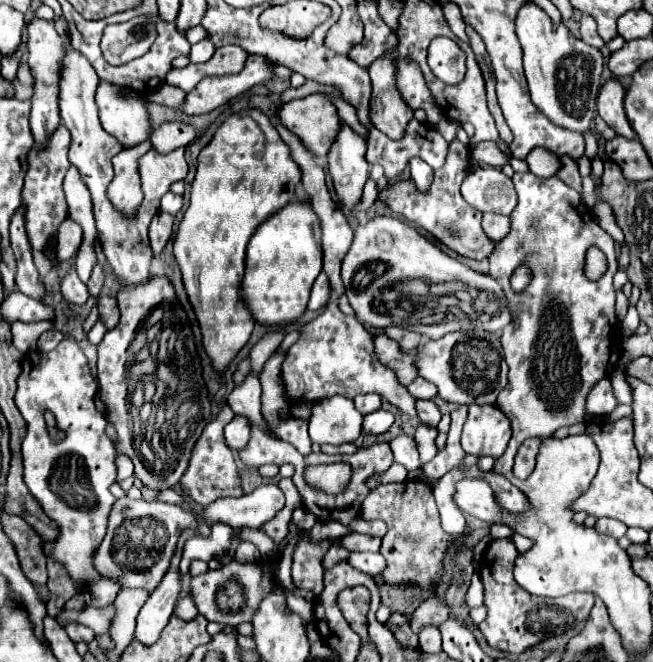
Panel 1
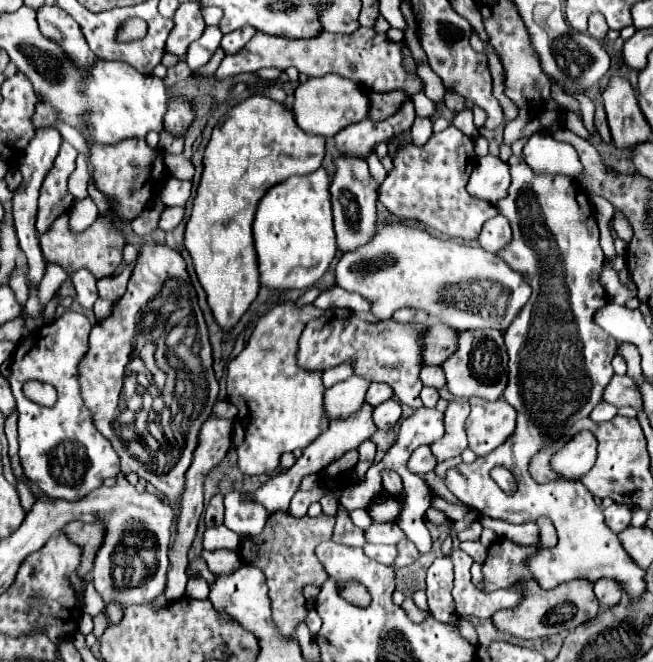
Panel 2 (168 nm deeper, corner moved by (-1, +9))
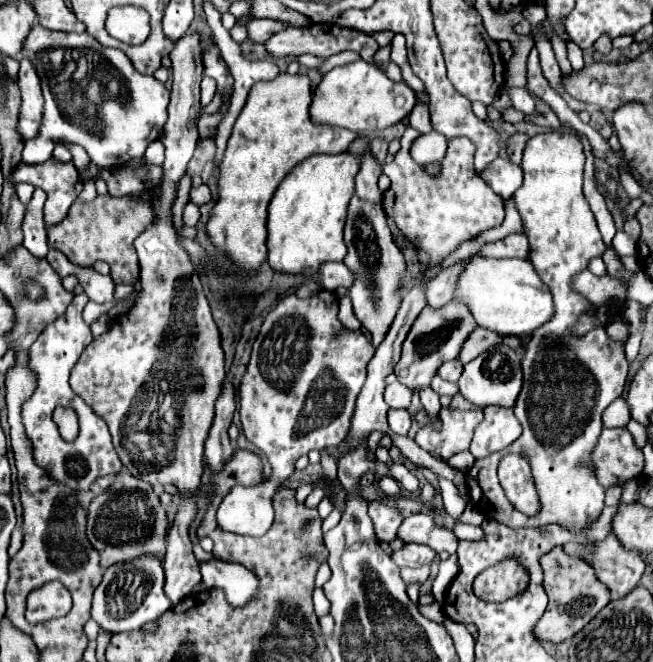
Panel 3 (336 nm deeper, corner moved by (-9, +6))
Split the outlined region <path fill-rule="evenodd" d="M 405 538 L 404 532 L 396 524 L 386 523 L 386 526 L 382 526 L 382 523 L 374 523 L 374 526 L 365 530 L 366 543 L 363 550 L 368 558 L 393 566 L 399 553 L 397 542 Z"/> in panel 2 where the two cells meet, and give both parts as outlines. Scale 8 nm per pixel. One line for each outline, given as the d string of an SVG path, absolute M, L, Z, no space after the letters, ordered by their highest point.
M374 523L374 526L369 526L365 530L365 541L371 544L397 545L398 541L405 538L402 529L393 523L386 523L386 526L382 526L382 523Z
M367 542L365 543L365 546L363 546L363 550L364 553L368 555L368 558L372 558L373 560L376 560L376 562L388 566L393 566L399 553L397 545L377 545Z

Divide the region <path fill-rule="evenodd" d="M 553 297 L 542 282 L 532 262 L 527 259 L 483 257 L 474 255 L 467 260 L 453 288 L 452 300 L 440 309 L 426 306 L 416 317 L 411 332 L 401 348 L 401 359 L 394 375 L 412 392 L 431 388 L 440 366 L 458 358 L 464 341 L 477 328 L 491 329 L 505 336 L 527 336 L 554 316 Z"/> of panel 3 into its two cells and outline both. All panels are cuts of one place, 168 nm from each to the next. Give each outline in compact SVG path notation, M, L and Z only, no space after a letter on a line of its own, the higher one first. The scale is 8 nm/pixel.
M482 254L474 255L467 260L453 288L452 300L467 306L472 317L475 317L479 328L491 329L494 333L505 336L527 336L551 320L554 316L553 297L548 286L542 282L532 262L527 259L483 257Z
M449 301L440 309L431 309L426 306L416 317L411 332L407 333L406 340L401 348L401 359L395 365L394 375L399 382L412 392L431 388L434 376L437 376L440 366L448 361L458 358L460 348L463 348L464 341L475 329L479 328L475 317L472 317L467 306L459 302Z

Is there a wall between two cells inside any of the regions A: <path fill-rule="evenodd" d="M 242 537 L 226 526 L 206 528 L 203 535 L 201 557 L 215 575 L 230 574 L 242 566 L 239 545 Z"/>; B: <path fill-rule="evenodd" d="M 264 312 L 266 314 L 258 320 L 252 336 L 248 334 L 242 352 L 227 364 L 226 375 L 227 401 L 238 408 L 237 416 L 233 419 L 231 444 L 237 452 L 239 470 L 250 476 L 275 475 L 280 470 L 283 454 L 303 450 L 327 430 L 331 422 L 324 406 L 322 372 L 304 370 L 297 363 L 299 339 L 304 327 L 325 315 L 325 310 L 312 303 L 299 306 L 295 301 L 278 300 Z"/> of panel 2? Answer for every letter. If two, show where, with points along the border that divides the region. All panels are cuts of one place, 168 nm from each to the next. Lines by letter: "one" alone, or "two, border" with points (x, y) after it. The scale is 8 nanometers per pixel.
A: two, border (203, 550), (222, 547), (237, 550)
B: one

